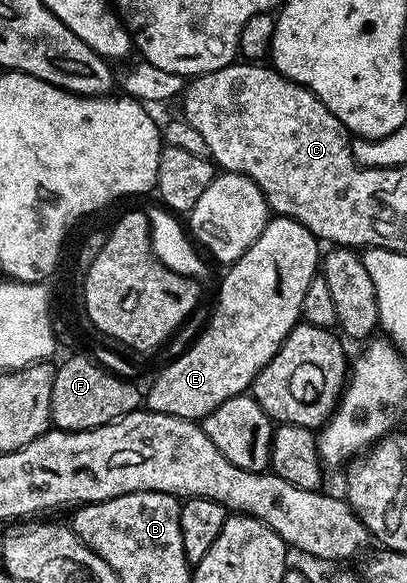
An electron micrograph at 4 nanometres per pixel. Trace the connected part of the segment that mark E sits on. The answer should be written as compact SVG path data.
M271 216L266 222L264 231L256 239L256 243L252 243L252 247L248 247L248 251L244 251L244 255L233 265L225 270L226 278L222 281L222 286L218 289L218 306L214 309L214 314L210 317L210 322L206 325L202 337L198 337L194 341L194 346L187 353L182 353L154 382L150 385L150 390L145 390L144 405L149 412L163 413L164 415L176 415L180 419L188 419L189 421L201 422L202 418L207 417L212 411L216 411L216 407L220 407L220 403L224 403L233 397L243 396L253 386L256 375L265 365L272 359L272 355L276 355L276 351L280 351L280 347L284 343L284 339L299 324L302 315L302 304L304 303L304 291L308 291L308 283L312 283L312 279L320 269L320 242L318 238L313 237L308 231L308 227L304 227L296 219L291 217Z

